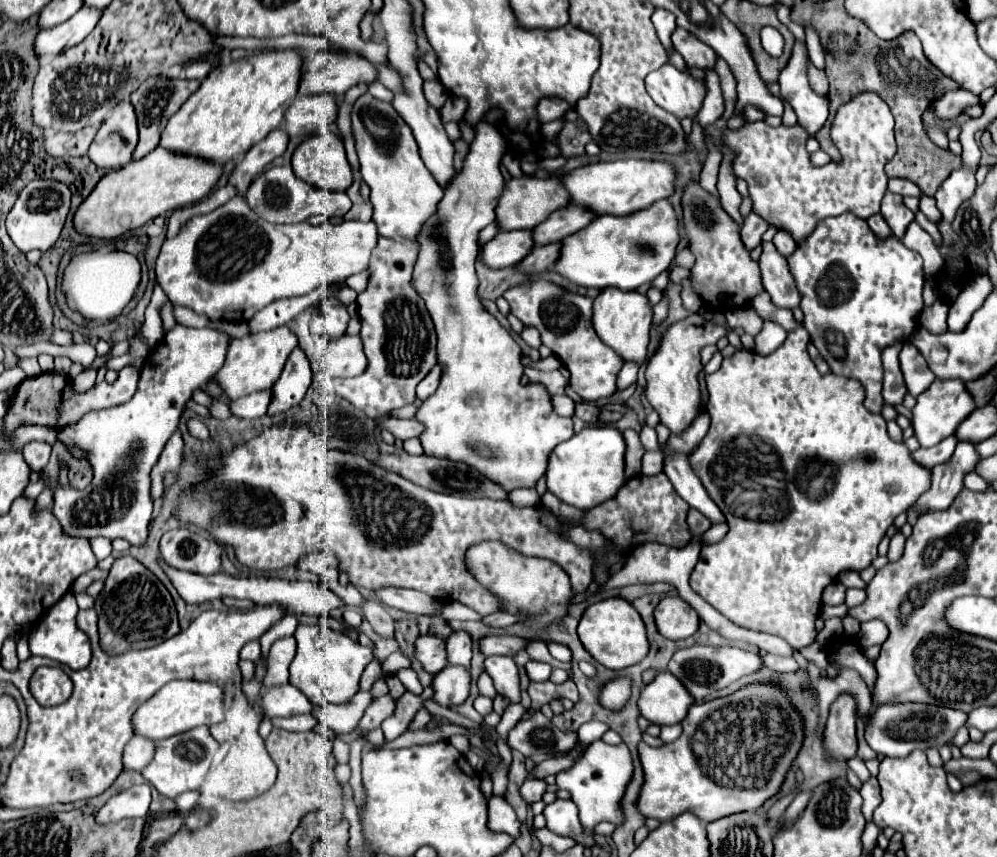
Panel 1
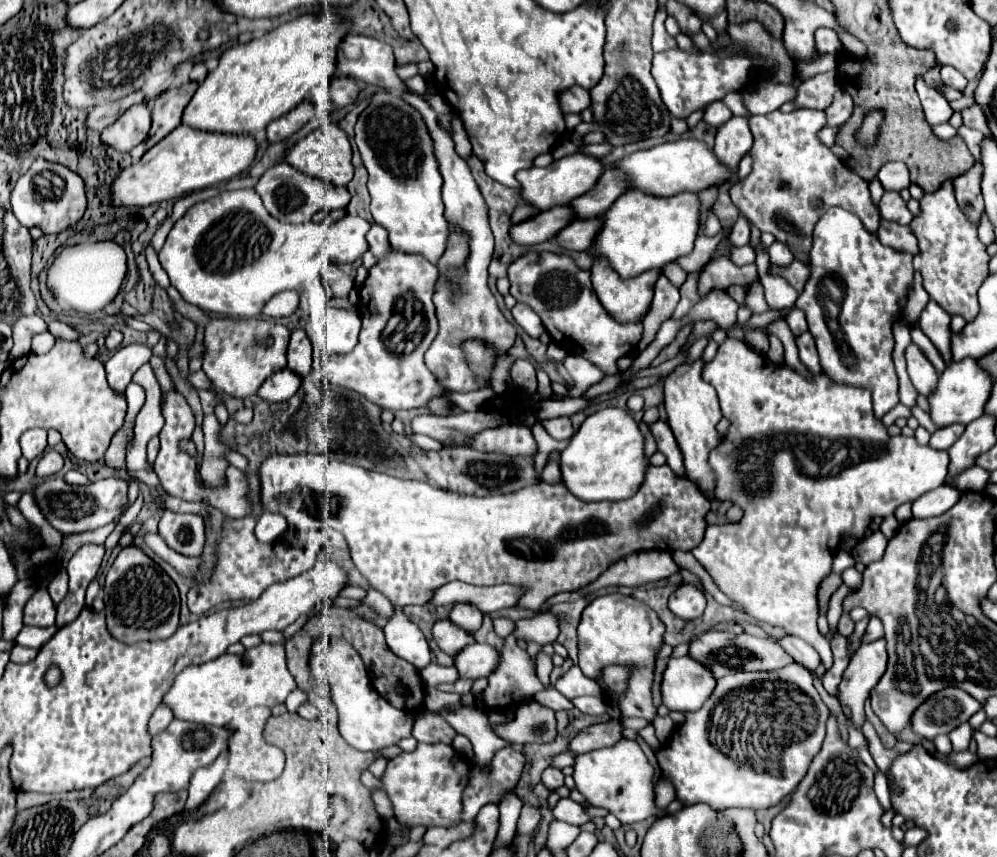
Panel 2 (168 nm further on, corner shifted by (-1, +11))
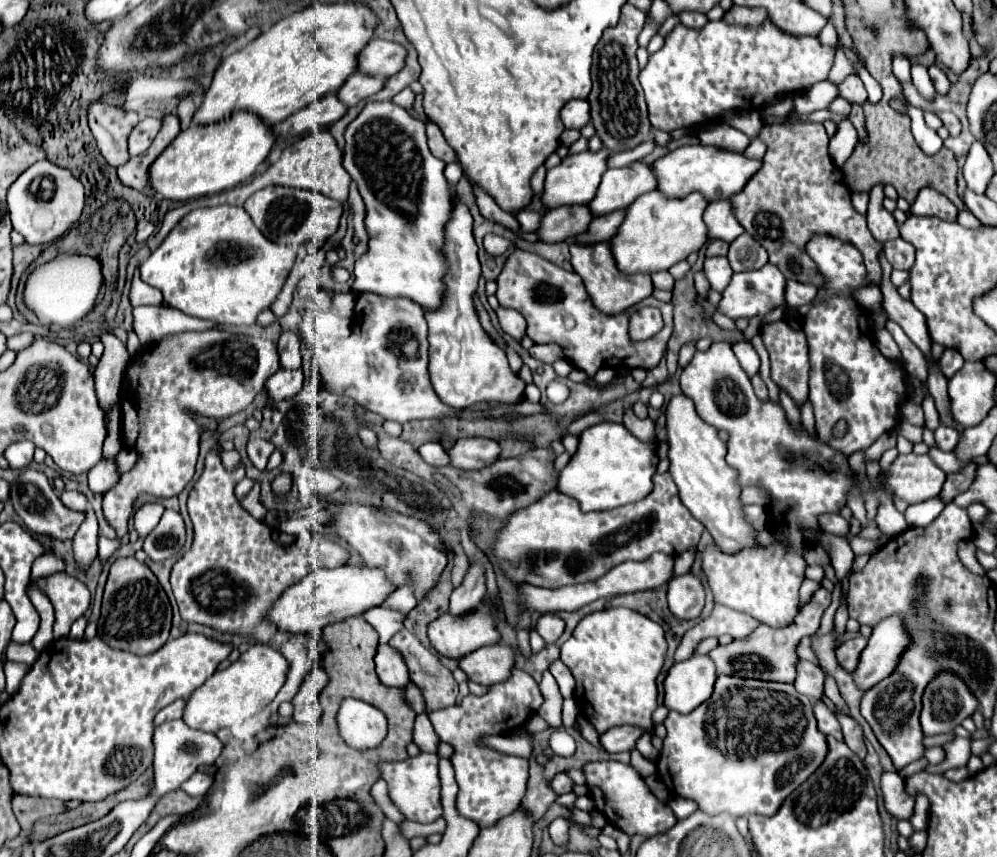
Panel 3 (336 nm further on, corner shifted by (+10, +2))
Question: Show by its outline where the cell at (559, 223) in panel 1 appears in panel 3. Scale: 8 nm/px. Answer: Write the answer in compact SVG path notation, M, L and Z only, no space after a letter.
M632 163L624 169L608 169L602 175L596 197L590 201L590 209L594 215L626 209L632 201L636 201L636 197L654 191L656 187L658 181L648 163Z

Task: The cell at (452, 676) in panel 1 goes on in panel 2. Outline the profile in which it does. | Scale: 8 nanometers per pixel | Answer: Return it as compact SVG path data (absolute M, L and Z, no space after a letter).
M469 644L455 656L455 668L459 670L459 678L481 678L489 676L495 670L499 660L499 652L487 644Z

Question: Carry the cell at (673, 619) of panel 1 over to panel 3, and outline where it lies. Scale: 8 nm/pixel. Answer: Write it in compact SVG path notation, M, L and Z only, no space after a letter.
M694 573L674 577L668 583L668 605L680 619L696 619L704 609L704 597L704 585Z

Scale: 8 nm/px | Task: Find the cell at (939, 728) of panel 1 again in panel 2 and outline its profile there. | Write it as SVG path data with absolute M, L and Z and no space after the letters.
M945 688L929 696L911 716L909 728L921 738L933 740L939 734L949 734L959 724L967 722L977 710L981 710L975 698L967 692L959 692L959 688Z

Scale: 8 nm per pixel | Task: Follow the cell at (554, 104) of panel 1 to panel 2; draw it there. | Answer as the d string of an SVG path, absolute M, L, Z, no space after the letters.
M573 86L573 88L567 88L563 92L559 92L557 96L559 100L559 106L561 110L567 114L567 112L575 112L579 114L583 108L589 108L589 92L581 86Z

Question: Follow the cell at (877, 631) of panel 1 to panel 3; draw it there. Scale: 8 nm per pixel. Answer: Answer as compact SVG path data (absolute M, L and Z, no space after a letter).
M860 635L860 637L854 637L854 639L844 641L844 643L836 649L836 659L838 659L838 663L840 663L848 673L854 673L854 671L856 671L860 653L862 653L862 649L866 647L866 643L868 643L868 639Z

